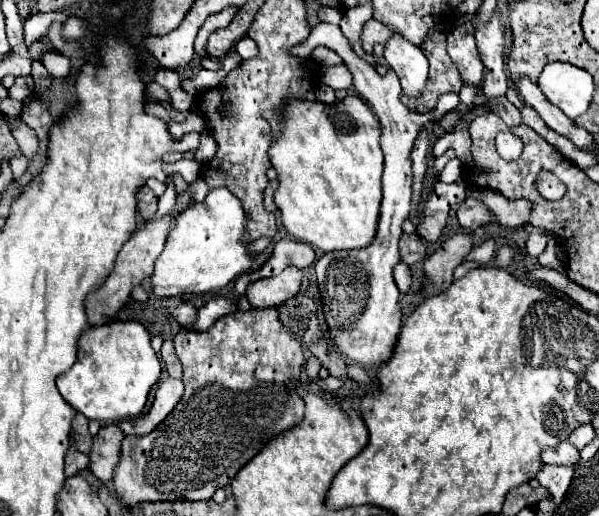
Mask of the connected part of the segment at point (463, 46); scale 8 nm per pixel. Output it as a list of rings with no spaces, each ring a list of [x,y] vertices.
[[[473,23],[457,25],[447,35],[447,53],[453,59],[463,84],[469,83],[479,87],[484,77],[484,65],[481,61],[477,45],[475,45],[475,27]]]

